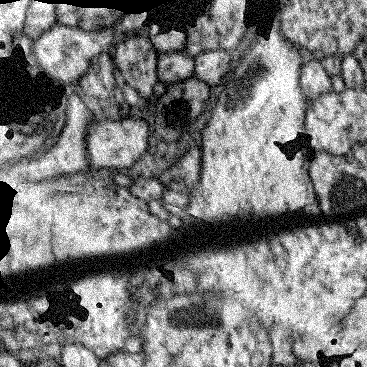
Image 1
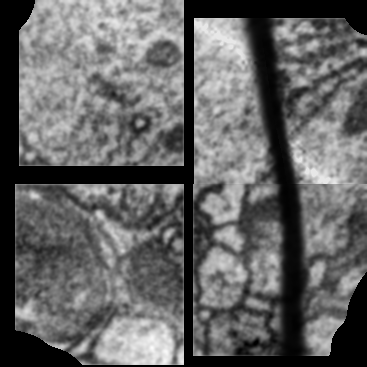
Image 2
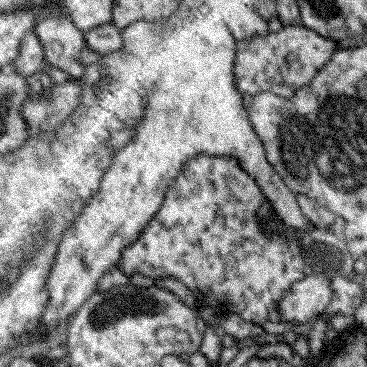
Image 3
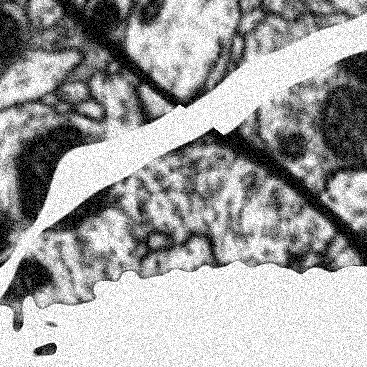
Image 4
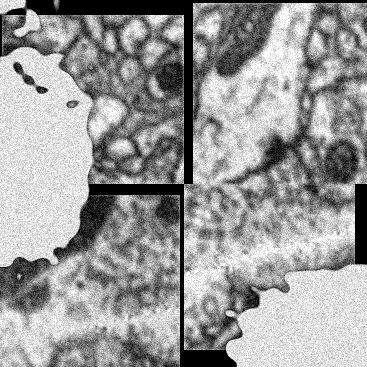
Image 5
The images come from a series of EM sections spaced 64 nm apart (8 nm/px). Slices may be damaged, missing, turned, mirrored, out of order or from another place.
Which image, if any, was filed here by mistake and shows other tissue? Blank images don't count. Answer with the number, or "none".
2

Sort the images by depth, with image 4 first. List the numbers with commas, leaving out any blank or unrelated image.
4, 5, 1, 3

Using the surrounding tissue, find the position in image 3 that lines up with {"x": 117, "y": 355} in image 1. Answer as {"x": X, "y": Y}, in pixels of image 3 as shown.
{"x": 53, "y": 357}

